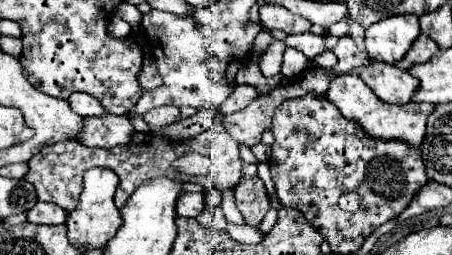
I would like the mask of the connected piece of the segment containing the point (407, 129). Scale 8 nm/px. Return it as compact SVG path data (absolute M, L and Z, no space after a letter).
M340 75L334 77L330 83L330 89L326 93L326 99L330 103L334 103L340 113L350 119L360 123L360 127L364 129L364 133L368 137L376 137L376 139L396 139L402 141L410 147L420 147L424 133L426 133L426 119L428 113L434 109L434 105L424 105L424 103L406 103L406 105L392 105L392 103L384 103L380 101L372 89L368 89L368 85L364 85L364 81L360 81L360 77L354 75Z

